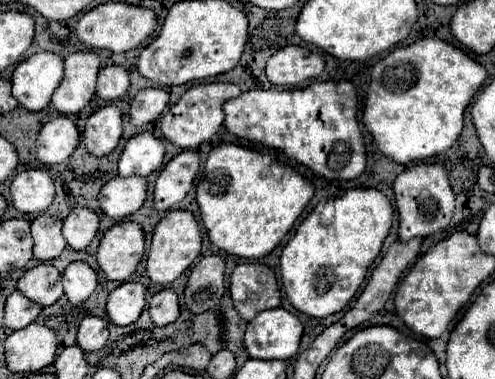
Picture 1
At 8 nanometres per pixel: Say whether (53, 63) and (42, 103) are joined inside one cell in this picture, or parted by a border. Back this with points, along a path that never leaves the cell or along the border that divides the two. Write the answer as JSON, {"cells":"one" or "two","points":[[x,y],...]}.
{"cells":"one","points":[[35,83]]}

